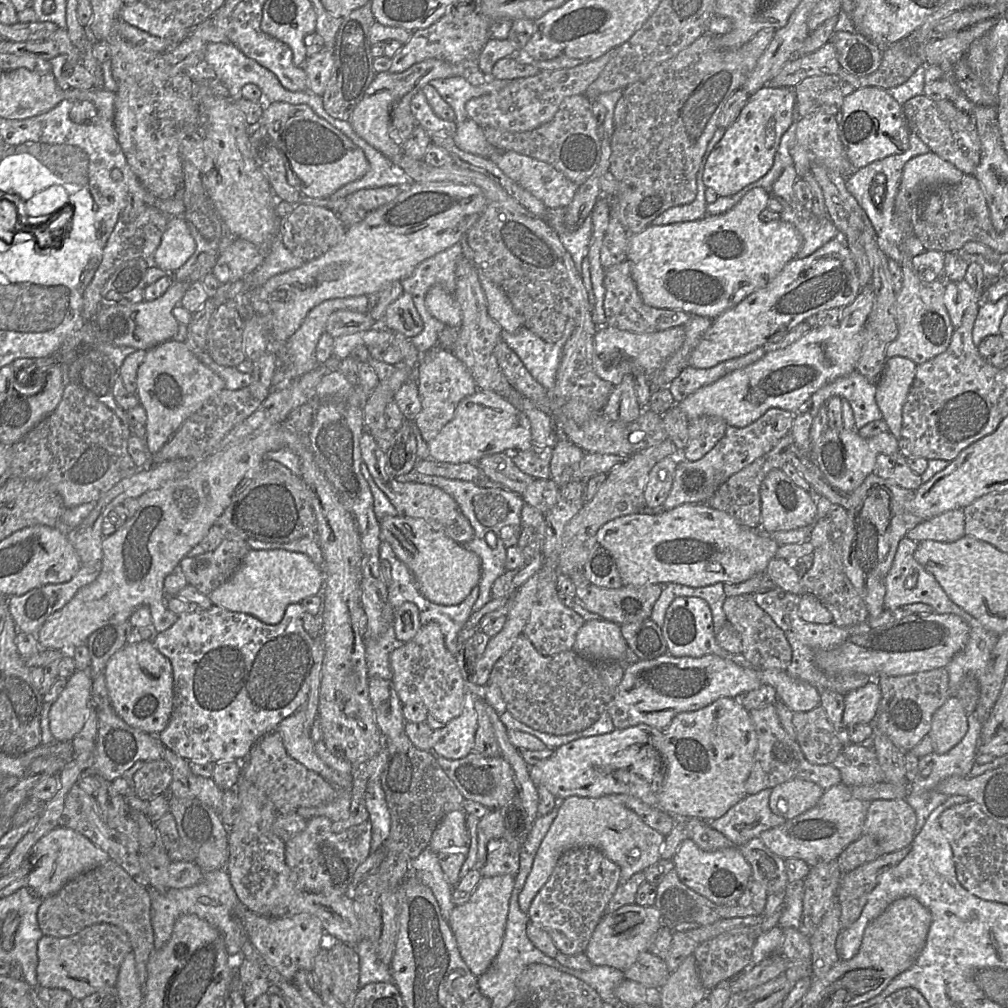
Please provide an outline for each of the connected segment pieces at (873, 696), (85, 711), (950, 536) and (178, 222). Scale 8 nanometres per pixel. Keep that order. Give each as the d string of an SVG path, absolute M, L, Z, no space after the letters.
M874 679L866 685L845 694L842 716L844 727L849 728L858 723L873 724L881 697L879 684Z
M77 670L51 704L49 728L55 741L72 741L83 728L91 707L92 684L88 670Z
M953 509L922 521L905 536L916 542L924 540L954 542L965 535L964 525L963 509Z
M171 217L151 265L176 272L194 254L196 242L185 217Z

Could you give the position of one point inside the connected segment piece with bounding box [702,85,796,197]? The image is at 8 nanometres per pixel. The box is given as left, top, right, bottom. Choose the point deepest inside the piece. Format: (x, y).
(745, 153)

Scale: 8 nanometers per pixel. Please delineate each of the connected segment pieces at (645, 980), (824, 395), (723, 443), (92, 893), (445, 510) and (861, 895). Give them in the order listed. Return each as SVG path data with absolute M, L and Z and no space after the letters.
M650 951L641 953L638 959L624 971L625 979L657 989L665 984L669 974L665 961Z
M857 370L847 376L824 385L818 389L803 405L803 410L813 417L833 396L846 400L853 411L855 430L868 423L882 419L882 413L875 400L876 384L869 382Z
M770 408L759 419L745 427L728 426L723 437L702 458L688 461L679 457L671 490L663 504L664 510L671 510L686 503L708 503L730 476L769 452L785 435L791 434L794 414Z
M114 860L84 872L64 885L57 893L43 899L38 912L39 927L45 936L65 938L100 923L118 926L129 937L136 960L139 981L144 988L147 965L154 947L151 919L151 898L147 887L141 886Z
M366 431L361 436L360 449L363 463L367 466L377 487L395 507L397 515L423 519L434 531L444 534L460 545L465 545L473 539L474 530L451 495L432 485L401 483L390 477L386 472L385 452L378 448L374 437Z
M910 845L885 854L843 875L836 895L836 901L841 909L842 929L850 927L860 917L869 894L876 886L880 876L899 864L909 851Z

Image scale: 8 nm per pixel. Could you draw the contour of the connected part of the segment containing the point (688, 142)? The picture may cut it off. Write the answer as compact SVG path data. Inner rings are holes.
M765 28L755 34L750 41L738 49L717 49L716 36L703 34L697 38L691 45L680 51L673 58L662 62L653 71L652 74L645 80L638 81L627 86L623 90L623 97L627 105L627 113L623 124L614 129L611 137L611 157L609 172L618 182L618 189L613 198L610 199L611 208L609 213L608 227L603 239L601 247L601 265L607 269L613 265L619 264L627 259L627 248L630 239L642 232L649 226L655 218L671 207L689 204L694 201L697 195L696 174L698 172L701 160L706 151L709 141L712 139L716 129L718 128L719 115L728 100L728 98L746 82L750 74L753 72L759 58L762 56L769 43L771 42L775 30L773 28Z

